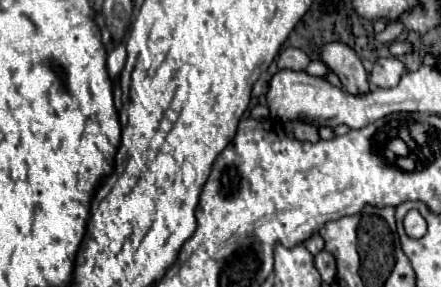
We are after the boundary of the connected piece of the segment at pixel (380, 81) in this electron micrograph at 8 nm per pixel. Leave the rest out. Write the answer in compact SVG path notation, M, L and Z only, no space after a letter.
M393 56L379 58L369 74L369 82L379 88L391 88L399 82L403 72L405 72L405 66L397 58L393 58Z

